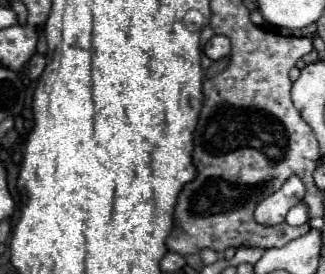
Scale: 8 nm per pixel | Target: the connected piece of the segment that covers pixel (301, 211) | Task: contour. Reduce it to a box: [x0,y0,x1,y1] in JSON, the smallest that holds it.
[287,201,309,225]

